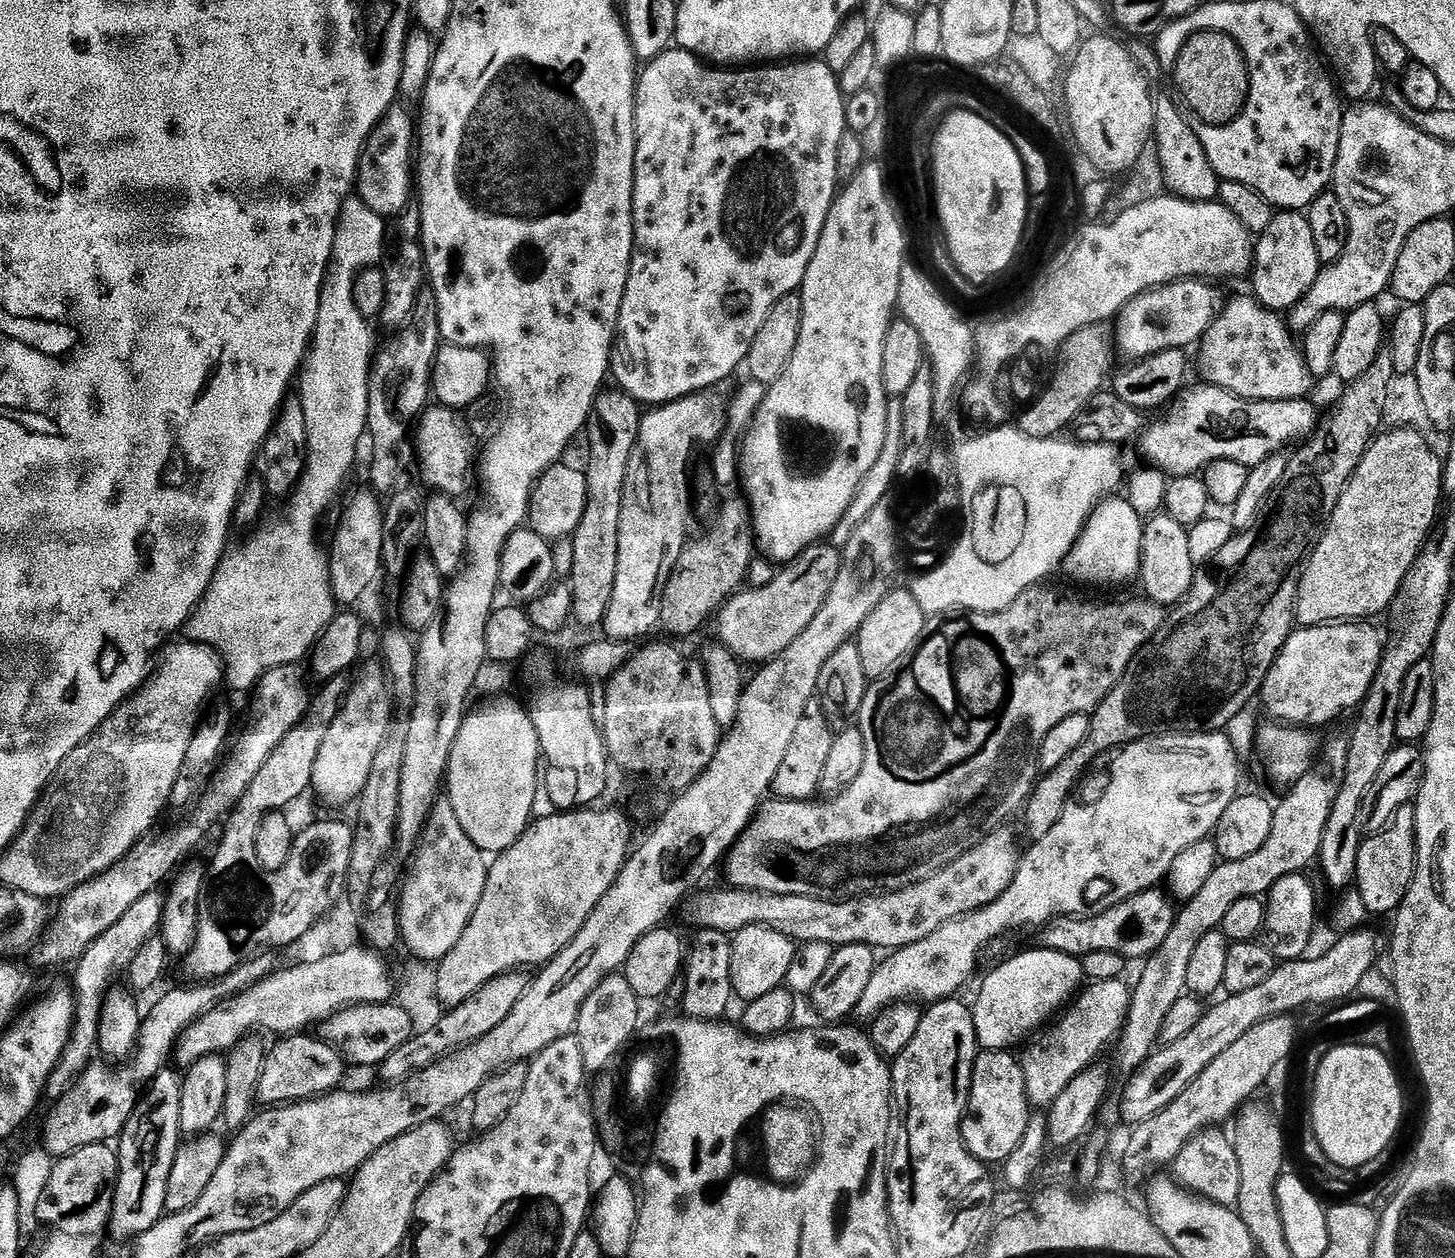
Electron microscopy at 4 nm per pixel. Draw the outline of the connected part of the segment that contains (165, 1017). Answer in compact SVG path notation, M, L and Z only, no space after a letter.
M252 959L249 960L249 963L252 968L238 967L227 976L219 977L211 986L200 982L195 985L197 988L176 988L173 992L166 993L153 1006L152 1013L149 1016L147 1013L143 1017L138 1047L135 1050L134 1059L131 1061L138 1079L144 1080L144 1082L151 1082L155 1079L156 1075L169 1063L167 1060L170 1060L173 1055L176 1041L197 1018L216 1007L225 998L237 996L239 992L244 992L247 988L252 987L248 983L248 976L256 976L256 972L260 972L260 964L255 964Z

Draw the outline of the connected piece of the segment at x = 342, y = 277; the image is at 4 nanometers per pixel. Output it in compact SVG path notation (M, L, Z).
M356 198L351 202L345 203L340 212L339 222L336 225L334 238L334 246L332 247L332 261L328 264L328 275L324 277L324 285L320 291L320 301L318 302L318 322L316 329L312 335L312 342L308 346L308 355L304 358L304 363L298 373L298 395L301 398L302 410L305 411L306 422L306 438L308 439L308 457L305 462L304 474L300 479L299 484L292 492L288 504L288 521L284 524L284 540L254 540L245 552L244 557L236 558L232 554L225 555L221 560L214 578L210 582L210 586L206 590L204 597L200 599L200 604L193 612L186 625L187 639L194 644L204 644L208 648L213 648L216 655L220 657L223 664L223 679L226 684L229 684L236 692L251 693L259 684L261 676L269 672L271 668L278 668L281 664L300 664L301 661L311 653L316 647L317 640L323 636L326 629L332 625L332 621L338 615L338 605L335 598L332 596L331 586L328 580L328 560L325 555L320 554L320 548L316 545L316 527L320 524L320 519L324 516L324 511L332 504L332 499L336 496L336 491L344 484L344 479L348 476L348 471L356 464L356 447L360 444L360 439L363 441L366 436L368 426L368 378L372 371L372 362L374 359L374 347L372 348L372 332L369 321L365 320L358 310L358 306L354 302L354 284L359 273L371 269L373 266L379 265L385 253L386 245L384 243L385 234L387 232L387 221L385 217L374 214L366 205Z

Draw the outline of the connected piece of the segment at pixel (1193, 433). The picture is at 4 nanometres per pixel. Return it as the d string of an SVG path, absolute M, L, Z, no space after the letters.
M1200 382L1197 388L1185 387L1171 401L1172 409L1140 432L1140 452L1151 467L1160 469L1168 478L1197 475L1219 460L1240 463L1251 469L1286 449L1291 440L1300 442L1312 435L1318 423L1318 412L1316 416L1316 408L1310 401L1308 398L1241 400L1225 388Z

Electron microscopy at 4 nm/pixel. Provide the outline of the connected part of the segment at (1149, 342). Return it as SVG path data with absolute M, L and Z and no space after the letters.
M1200 278L1176 280L1134 297L1115 317L1115 347L1120 347L1122 355L1132 356L1128 358L1152 356L1171 348L1188 350L1192 343L1193 347L1222 307L1219 294L1208 284Z

